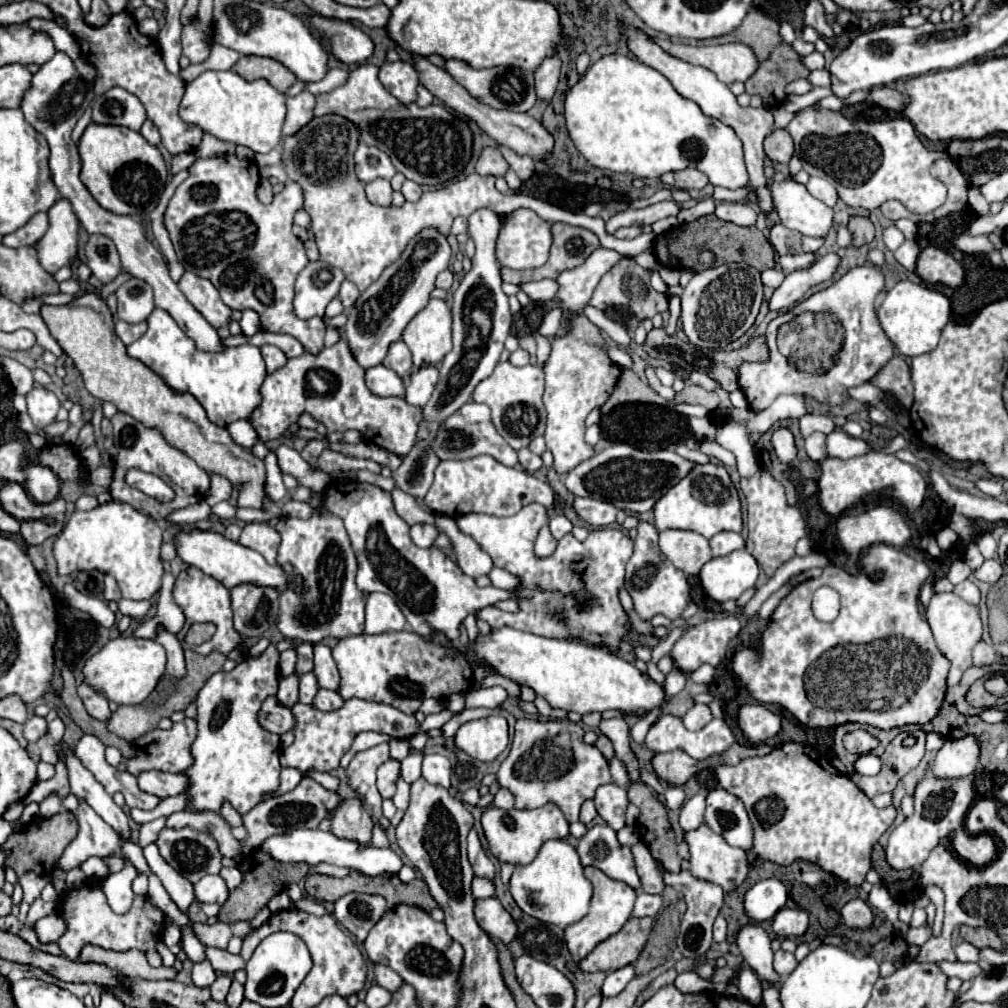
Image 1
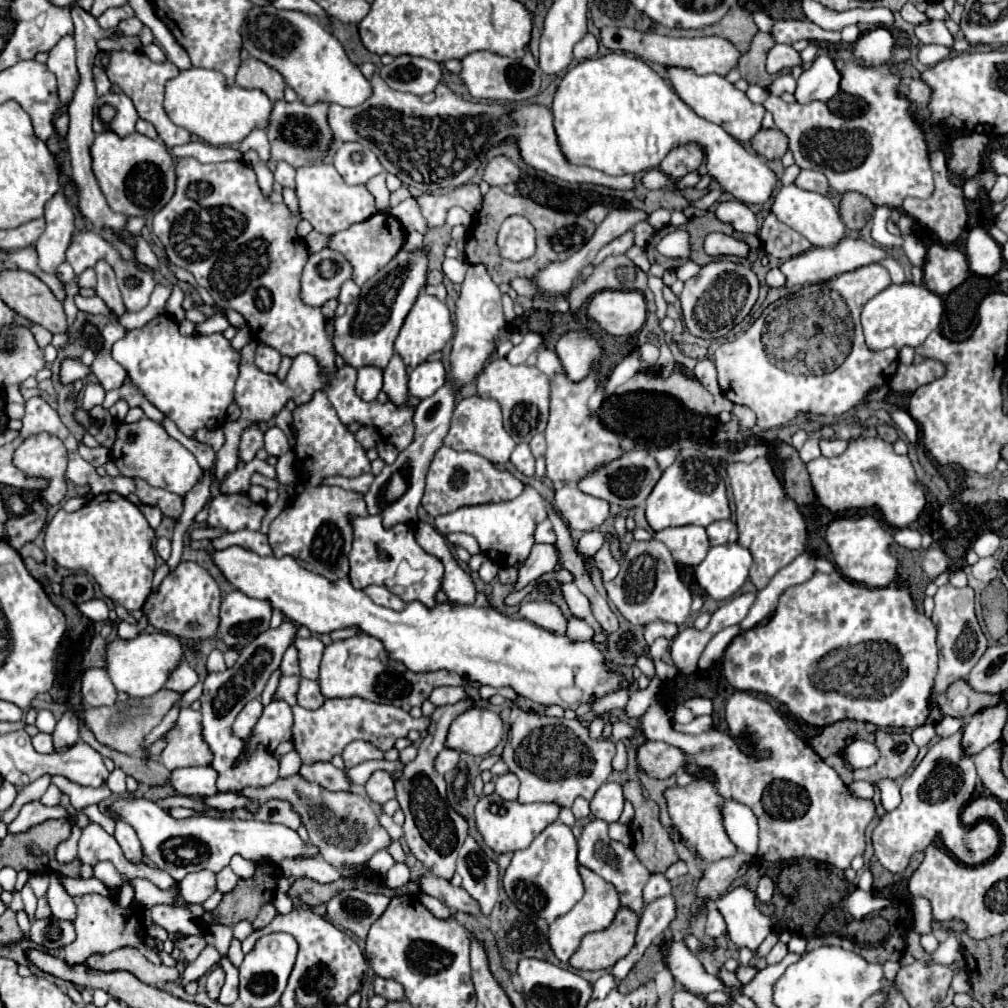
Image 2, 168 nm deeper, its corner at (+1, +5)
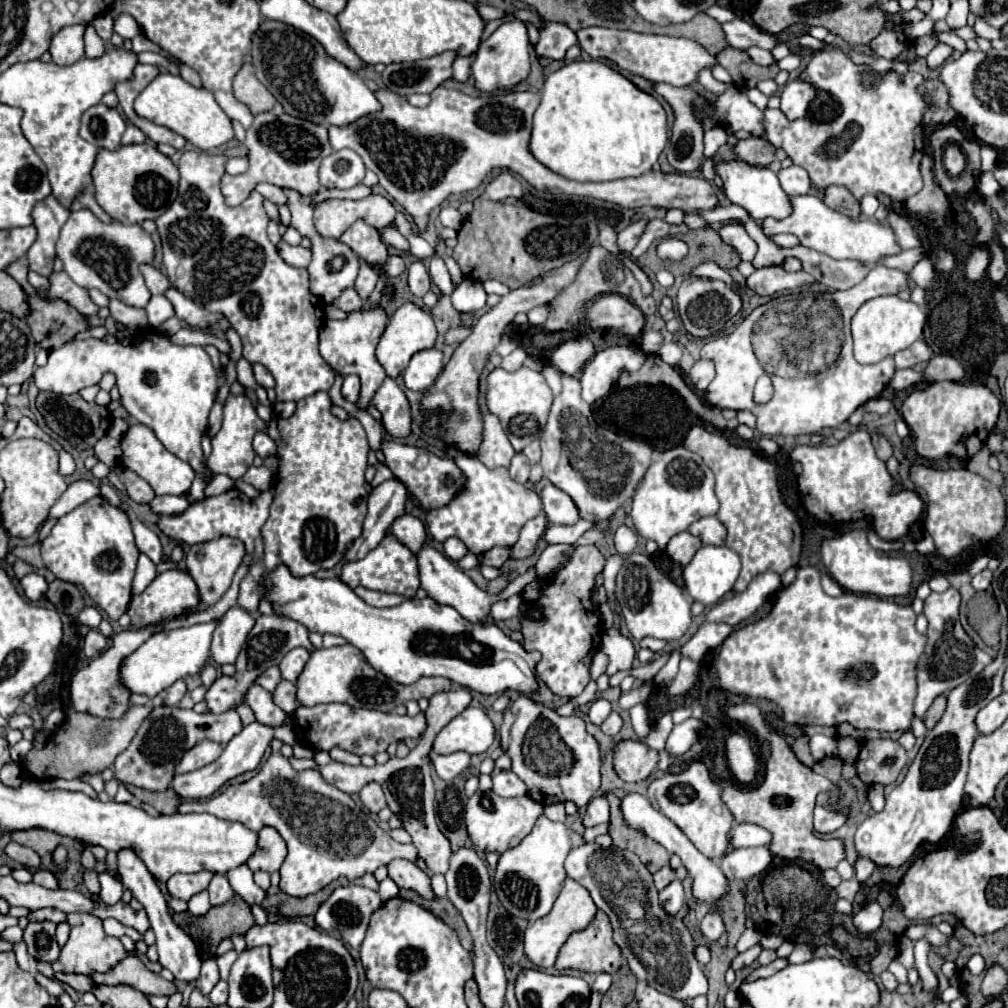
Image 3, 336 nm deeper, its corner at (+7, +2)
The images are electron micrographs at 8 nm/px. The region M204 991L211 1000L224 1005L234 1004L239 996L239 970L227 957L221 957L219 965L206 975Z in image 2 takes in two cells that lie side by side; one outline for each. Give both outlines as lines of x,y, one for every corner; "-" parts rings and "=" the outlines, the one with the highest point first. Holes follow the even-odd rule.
221,957
219,965
225,973
225,982
218,995
218,1002
224,1005
234,1004
239,996
239,970
235,968
227,957
=
217,965
217,967
207,973
204,991
207,992
211,1000
218,999
223,982
225,982
225,973
220,965

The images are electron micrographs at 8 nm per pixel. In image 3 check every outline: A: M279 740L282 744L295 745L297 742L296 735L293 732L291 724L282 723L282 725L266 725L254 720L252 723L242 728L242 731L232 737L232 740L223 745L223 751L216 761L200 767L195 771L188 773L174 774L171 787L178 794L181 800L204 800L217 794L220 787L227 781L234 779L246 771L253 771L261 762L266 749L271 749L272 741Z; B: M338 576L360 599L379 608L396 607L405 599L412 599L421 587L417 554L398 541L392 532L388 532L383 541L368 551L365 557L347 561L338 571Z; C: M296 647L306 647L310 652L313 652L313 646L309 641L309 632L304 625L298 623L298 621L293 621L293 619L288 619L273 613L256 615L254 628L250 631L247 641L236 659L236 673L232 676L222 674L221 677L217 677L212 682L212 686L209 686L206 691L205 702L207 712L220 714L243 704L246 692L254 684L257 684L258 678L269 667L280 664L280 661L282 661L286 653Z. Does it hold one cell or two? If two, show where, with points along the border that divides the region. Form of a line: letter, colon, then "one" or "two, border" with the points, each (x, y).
A: one
B: two, border (353, 590), (358, 585), (361, 585), (374, 590), (397, 593), (405, 598)
C: one

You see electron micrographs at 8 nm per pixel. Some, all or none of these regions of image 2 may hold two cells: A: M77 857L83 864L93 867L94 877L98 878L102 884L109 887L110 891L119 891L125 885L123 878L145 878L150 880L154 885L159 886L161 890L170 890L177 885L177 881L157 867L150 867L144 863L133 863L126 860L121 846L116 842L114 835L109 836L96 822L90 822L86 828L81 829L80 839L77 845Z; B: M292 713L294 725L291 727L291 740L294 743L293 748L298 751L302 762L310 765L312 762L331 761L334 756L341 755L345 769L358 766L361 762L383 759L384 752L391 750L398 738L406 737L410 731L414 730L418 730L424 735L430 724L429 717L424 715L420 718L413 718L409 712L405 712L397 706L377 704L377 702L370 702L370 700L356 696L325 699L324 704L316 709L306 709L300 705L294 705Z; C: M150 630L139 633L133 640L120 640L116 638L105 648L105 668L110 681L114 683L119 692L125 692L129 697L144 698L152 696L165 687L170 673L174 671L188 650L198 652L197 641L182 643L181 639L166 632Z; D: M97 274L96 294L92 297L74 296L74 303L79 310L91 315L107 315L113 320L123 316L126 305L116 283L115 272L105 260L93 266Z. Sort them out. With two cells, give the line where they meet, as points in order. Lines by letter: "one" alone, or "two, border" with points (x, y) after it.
A: two, border (92, 866), (98, 861), (108, 860), (123, 877)
B: two, border (383, 752), (369, 741), (355, 739), (343, 748), (341, 755)
C: one
D: two, border (95, 294), (105, 305), (117, 317)

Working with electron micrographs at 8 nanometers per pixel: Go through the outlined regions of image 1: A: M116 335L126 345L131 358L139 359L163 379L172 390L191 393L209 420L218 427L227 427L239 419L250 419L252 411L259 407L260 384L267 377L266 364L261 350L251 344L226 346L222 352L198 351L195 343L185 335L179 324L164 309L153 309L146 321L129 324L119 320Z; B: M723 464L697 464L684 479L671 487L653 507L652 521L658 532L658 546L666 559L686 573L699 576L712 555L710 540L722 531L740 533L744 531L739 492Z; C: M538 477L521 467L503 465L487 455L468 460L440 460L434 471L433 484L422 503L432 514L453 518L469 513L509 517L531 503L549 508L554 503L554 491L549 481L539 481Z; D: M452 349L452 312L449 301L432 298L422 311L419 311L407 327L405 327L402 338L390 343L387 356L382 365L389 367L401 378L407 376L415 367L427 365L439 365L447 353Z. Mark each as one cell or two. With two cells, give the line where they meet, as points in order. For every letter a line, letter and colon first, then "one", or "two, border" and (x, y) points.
A: two, border (146, 321), (147, 327), (142, 335), (126, 346)
B: two, border (658, 532), (666, 528), (688, 529), (699, 532), (709, 540)
C: one
D: two, border (402, 338), (402, 341), (410, 350), (412, 363), (415, 366)

